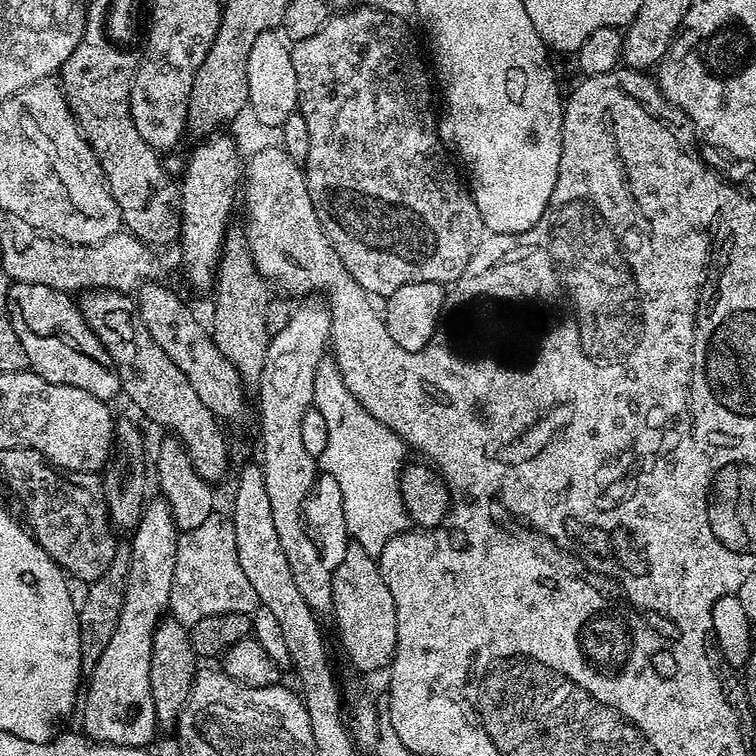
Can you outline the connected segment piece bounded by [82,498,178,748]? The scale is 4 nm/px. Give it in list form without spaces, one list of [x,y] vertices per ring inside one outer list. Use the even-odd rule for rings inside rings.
[[[163,498],[149,499],[140,515],[138,526],[131,529],[132,557],[128,567],[126,598],[118,626],[110,638],[102,658],[90,669],[86,680],[88,697],[83,697],[84,735],[98,744],[113,744],[127,748],[151,745],[158,733],[154,714],[154,694],[150,694],[150,650],[154,630],[169,611],[170,590],[174,582],[174,562],[178,554],[178,529],[172,510]]]

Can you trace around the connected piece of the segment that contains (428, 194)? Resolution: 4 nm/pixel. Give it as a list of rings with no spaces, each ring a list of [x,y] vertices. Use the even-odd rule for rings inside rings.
[[[361,6],[361,8],[353,7],[351,10],[339,13],[337,15],[331,16],[327,22],[322,26],[322,30],[318,30],[318,34],[310,34],[310,38],[305,40],[297,40],[291,45],[291,54],[294,64],[294,71],[298,78],[298,92],[300,94],[300,101],[298,111],[306,118],[306,127],[310,130],[310,154],[303,164],[304,177],[308,183],[308,193],[310,194],[310,202],[314,206],[314,210],[318,214],[318,218],[322,222],[322,226],[326,230],[326,234],[330,238],[330,242],[334,246],[334,250],[338,254],[338,258],[342,258],[342,262],[346,266],[346,270],[353,276],[358,282],[358,286],[362,286],[367,290],[369,294],[376,298],[386,298],[390,294],[394,294],[394,290],[398,290],[398,286],[406,286],[410,282],[434,282],[435,284],[443,284],[445,286],[451,285],[453,282],[460,279],[464,275],[466,266],[470,262],[470,258],[476,253],[476,248],[480,244],[481,240],[484,239],[486,235],[486,229],[482,218],[478,214],[478,206],[474,202],[469,185],[465,183],[462,179],[460,181],[460,176],[456,173],[457,165],[451,164],[448,161],[449,149],[446,147],[443,139],[440,137],[440,126],[438,123],[438,112],[432,109],[432,92],[434,96],[434,84],[430,79],[429,69],[426,67],[426,60],[420,57],[420,52],[416,49],[416,44],[412,41],[412,32],[407,28],[404,23],[406,23],[405,17],[395,16],[389,12],[383,12],[377,8],[370,8],[367,6]]]

